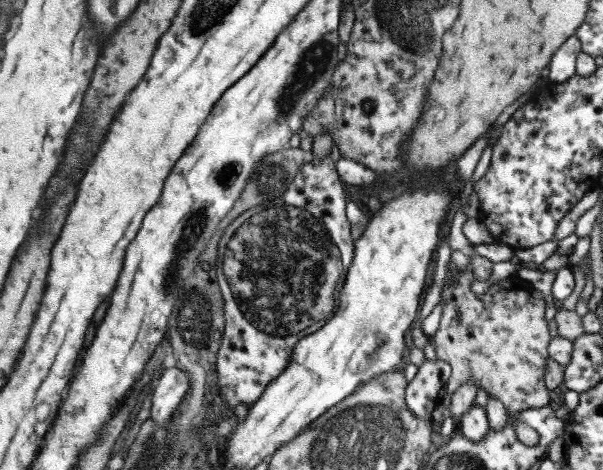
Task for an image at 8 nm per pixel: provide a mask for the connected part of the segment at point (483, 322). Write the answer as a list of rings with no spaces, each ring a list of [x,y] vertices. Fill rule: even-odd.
[[[447,265],[445,284],[440,293],[439,303],[442,304],[442,313],[437,330],[432,336],[432,343],[438,361],[443,361],[450,367],[450,376],[445,384],[446,394],[451,398],[459,385],[475,385],[476,390],[482,389],[489,398],[497,398],[497,402],[503,404],[519,442],[525,446],[537,445],[537,434],[531,428],[518,422],[516,414],[550,404],[548,390],[544,385],[549,329],[547,329],[547,323],[543,317],[545,310],[543,295],[514,272],[507,276],[507,288],[503,284],[491,285],[491,294],[489,291],[483,294],[485,297],[485,304],[483,304],[482,295],[474,294],[469,289],[469,283],[473,281],[471,271],[471,267],[468,266],[460,272],[452,274]]]

